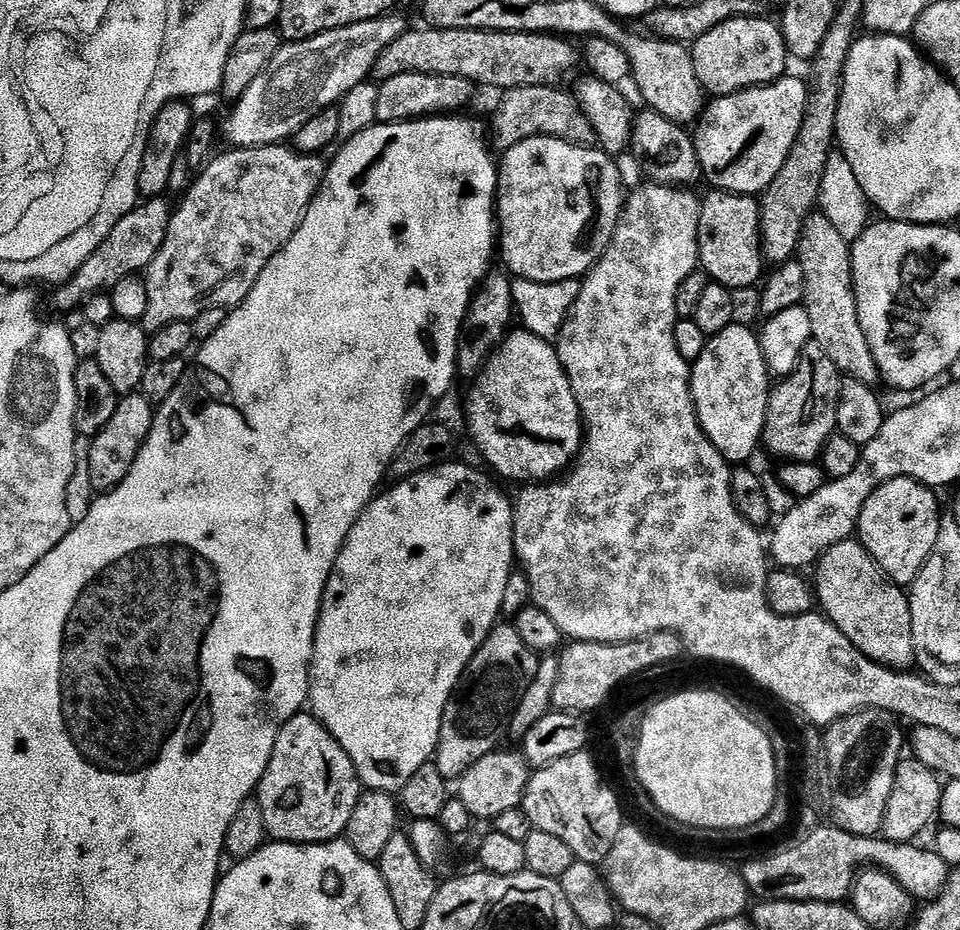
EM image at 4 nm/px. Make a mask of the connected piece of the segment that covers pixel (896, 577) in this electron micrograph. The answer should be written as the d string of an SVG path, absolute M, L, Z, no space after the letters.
M899 476L879 484L870 494L868 501L862 506L860 523L858 525L858 539L868 553L874 558L876 565L882 569L889 580L901 586L910 586L916 581L917 574L930 558L934 550L934 542L938 542L938 530L942 509L936 501L937 493L927 484L910 476Z

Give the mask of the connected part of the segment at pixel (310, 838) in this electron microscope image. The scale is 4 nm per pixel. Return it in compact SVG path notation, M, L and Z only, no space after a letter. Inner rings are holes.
M304 715L291 716L280 727L266 774L260 779L258 801L265 830L273 841L311 846L327 844L347 833L362 785L350 754L315 715Z

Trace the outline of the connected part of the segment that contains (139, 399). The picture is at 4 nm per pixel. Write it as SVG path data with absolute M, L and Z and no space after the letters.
M124 394L117 399L116 409L106 422L101 432L91 437L92 445L88 448L88 480L97 489L97 493L109 492L116 488L130 474L130 466L134 466L134 458L142 450L146 438L152 432L152 423L156 413L151 400L147 400L142 394Z

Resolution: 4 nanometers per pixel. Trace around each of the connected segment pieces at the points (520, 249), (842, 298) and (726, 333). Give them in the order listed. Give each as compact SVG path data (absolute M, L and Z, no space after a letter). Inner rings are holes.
M531 136L507 149L503 155L504 161L501 159L498 164L498 183L494 201L494 215L498 221L498 252L499 255L500 252L504 255L505 265L503 264L503 267L513 277L534 282L558 282L559 280L575 280L587 276L602 253L608 249L608 243L612 240L612 235L618 226L620 214L626 203L624 180L620 177L619 166L616 165L619 163L599 147L571 144L553 136Z
M813 214L804 223L804 232L800 235L798 259L802 266L802 274L806 274L803 306L809 312L812 340L815 347L823 352L826 358L830 358L830 362L834 362L834 366L847 379L873 386L879 385L882 377L874 362L874 354L866 342L866 334L862 334L862 322L858 322L856 290L852 287L852 250L850 244L834 230L829 218L821 214Z
M741 322L726 326L717 336L709 339L702 354L691 365L692 401L696 407L696 417L710 442L722 454L722 458L732 466L744 466L748 459L761 447L764 438L764 423L768 417L770 395L770 373L763 358L759 335L753 333Z

